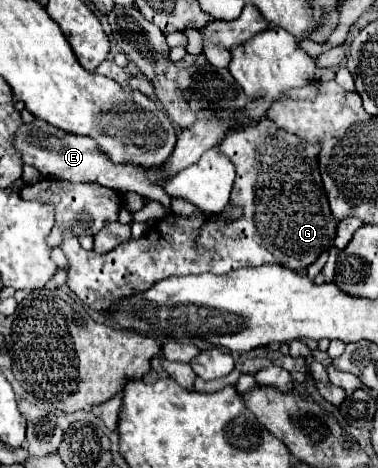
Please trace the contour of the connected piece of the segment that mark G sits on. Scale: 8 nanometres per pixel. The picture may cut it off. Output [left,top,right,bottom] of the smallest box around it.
[61,117,337,311]

